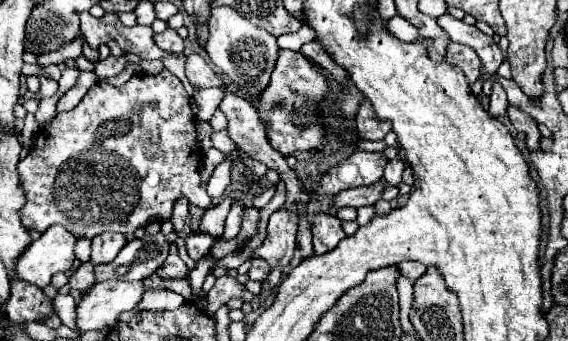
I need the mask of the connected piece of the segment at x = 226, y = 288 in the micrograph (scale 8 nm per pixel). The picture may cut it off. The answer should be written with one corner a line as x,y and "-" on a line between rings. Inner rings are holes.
227,275
219,277
215,287
207,293
207,315
214,317
215,311
233,297
237,297
243,302
252,302
255,295
251,291
247,291
247,287
241,285
237,279
227,277

